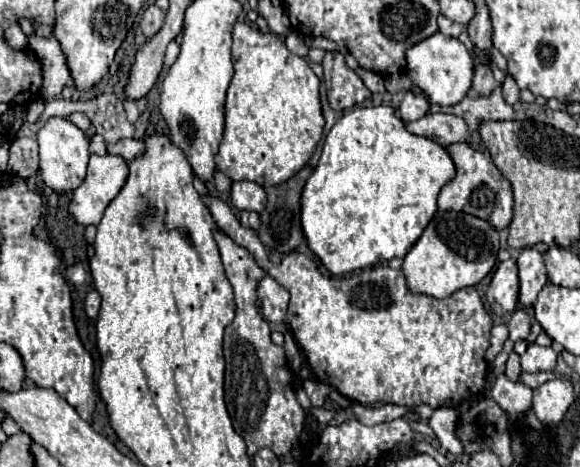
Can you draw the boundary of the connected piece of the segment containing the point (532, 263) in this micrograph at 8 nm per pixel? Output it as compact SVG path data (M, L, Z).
M527 247L527 249L521 251L521 255L517 259L517 267L519 267L519 285L521 285L519 305L529 309L535 303L537 293L547 283L543 255L537 249Z

